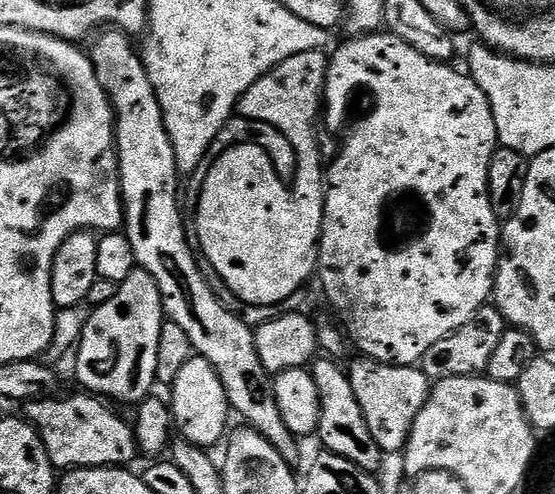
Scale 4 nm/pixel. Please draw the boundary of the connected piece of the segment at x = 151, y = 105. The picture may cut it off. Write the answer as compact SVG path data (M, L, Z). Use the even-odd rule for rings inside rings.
M103 29L94 40L88 47L88 53L96 68L96 76L114 108L114 148L118 152L124 233L128 244L132 244L134 261L150 273L152 280L156 280L165 317L180 324L194 345L195 355L208 360L208 364L216 368L231 411L237 417L239 414L249 429L264 436L268 444L280 452L283 460L297 463L300 442L292 432L288 432L280 416L280 408L276 408L274 384L271 375L260 364L254 330L214 295L213 288L206 283L198 267L199 259L188 248L184 216L178 207L180 175L176 152L142 59L137 49L130 46L129 35L120 30Z

